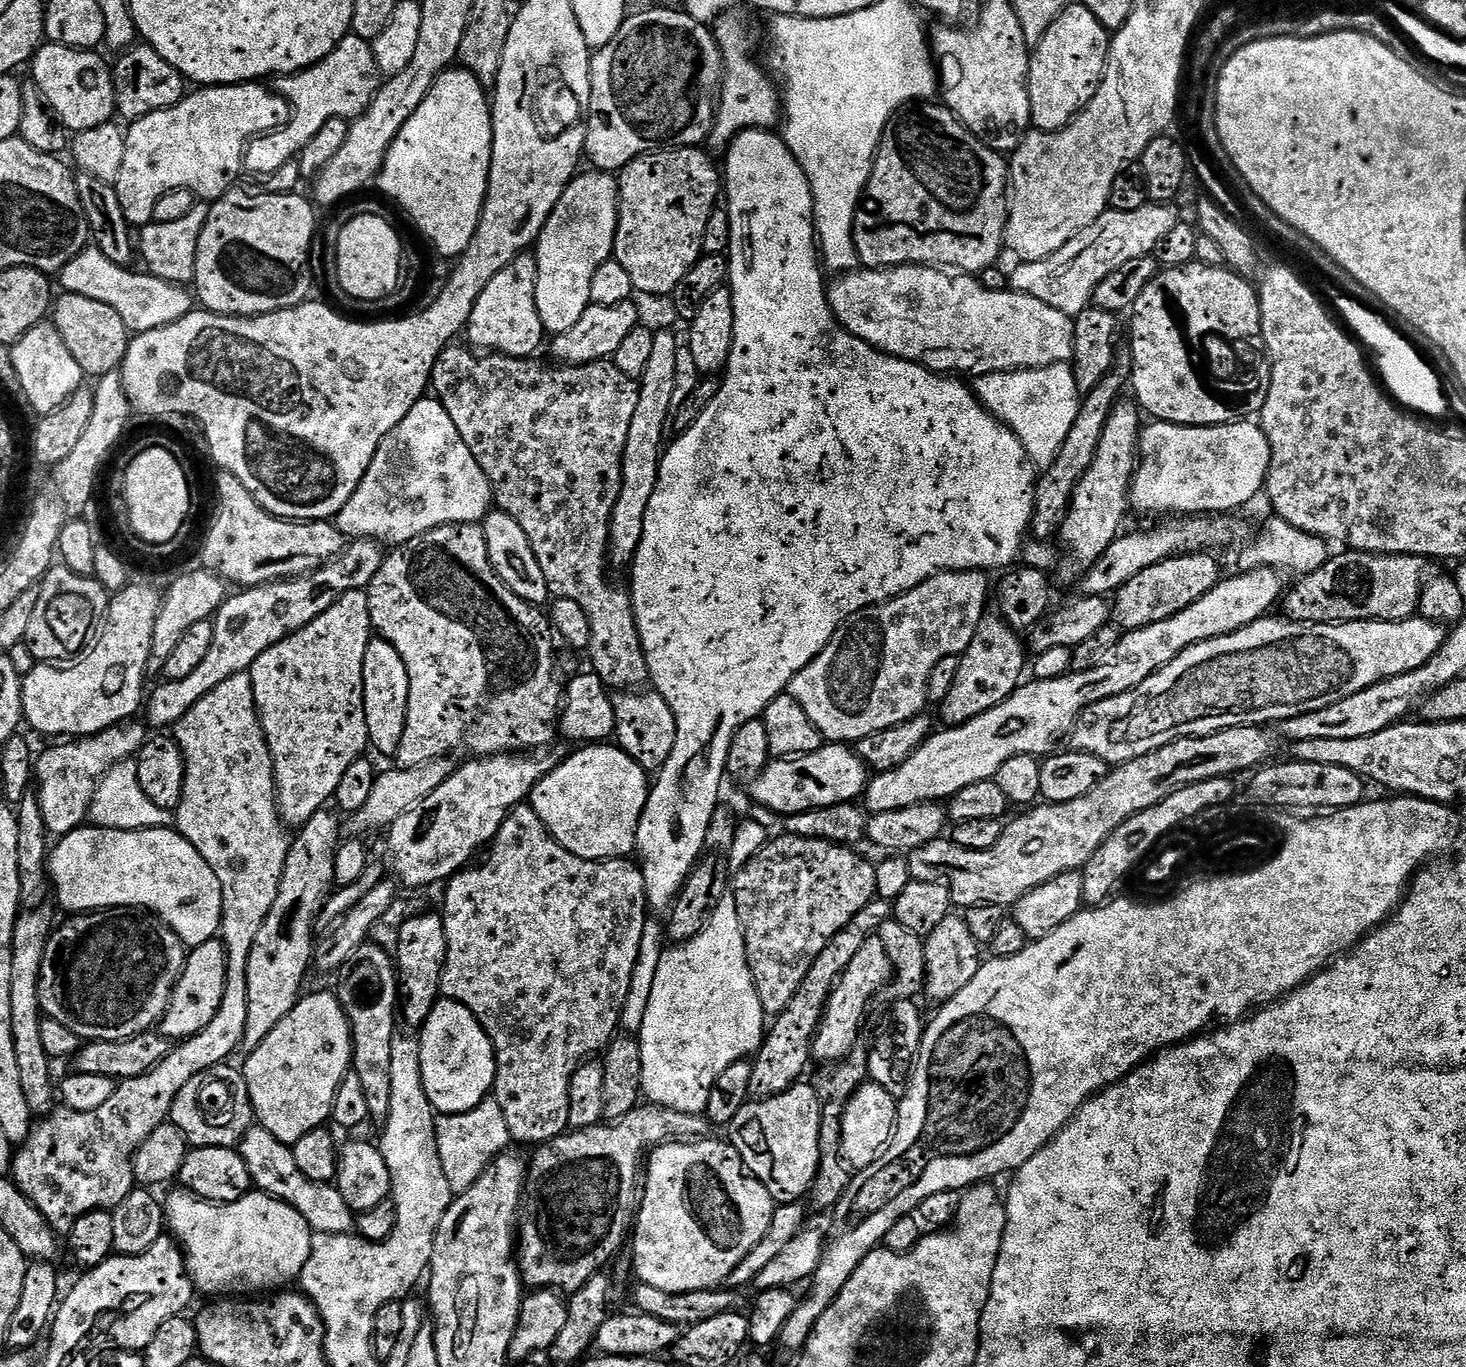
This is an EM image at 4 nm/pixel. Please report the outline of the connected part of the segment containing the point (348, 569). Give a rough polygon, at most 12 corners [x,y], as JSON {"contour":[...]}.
{"contour":[[353,539],[314,573],[236,590],[210,654],[165,679],[147,723],[171,729],[226,678],[367,589],[385,549]]}

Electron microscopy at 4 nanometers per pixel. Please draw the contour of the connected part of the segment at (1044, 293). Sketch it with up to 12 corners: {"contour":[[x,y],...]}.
{"contour":[[1171,203],[1106,211],[1011,287],[1073,318],[1118,266],[1153,255]]}

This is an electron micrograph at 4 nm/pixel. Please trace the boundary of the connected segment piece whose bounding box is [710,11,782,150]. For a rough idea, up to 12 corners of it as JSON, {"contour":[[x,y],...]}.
{"contour":[[749,13],[721,14],[724,87],[710,144],[782,120],[782,92],[740,37]]}

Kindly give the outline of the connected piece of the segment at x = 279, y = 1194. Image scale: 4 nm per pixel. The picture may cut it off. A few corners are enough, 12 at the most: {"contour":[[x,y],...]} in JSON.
{"contour":[[254,1126],[238,1151],[255,1187],[313,1233],[353,1231],[335,1183],[308,1178],[291,1147]]}

